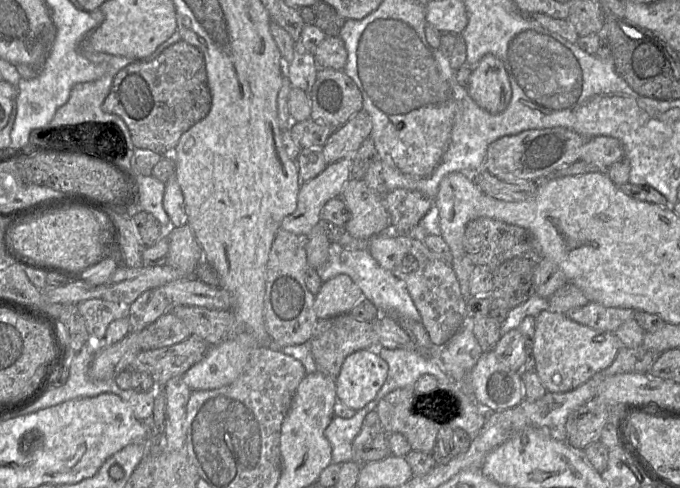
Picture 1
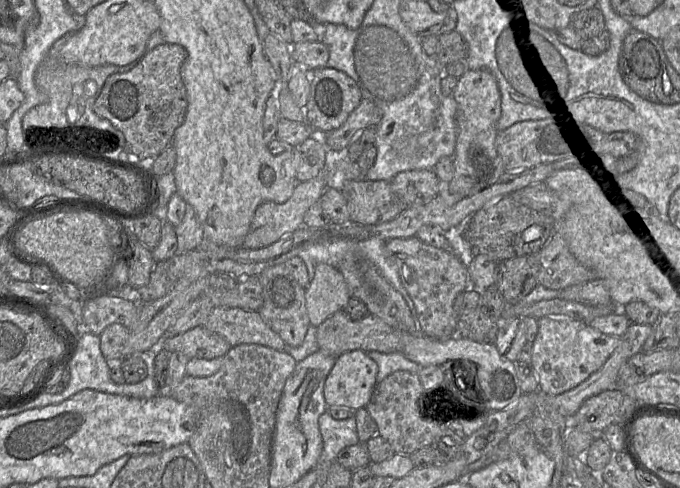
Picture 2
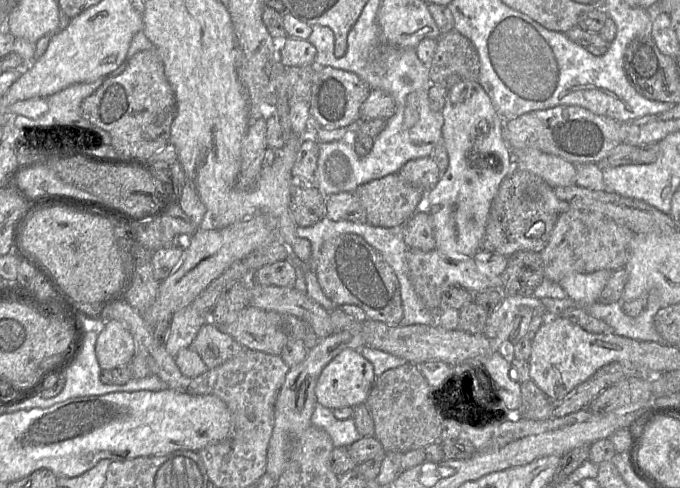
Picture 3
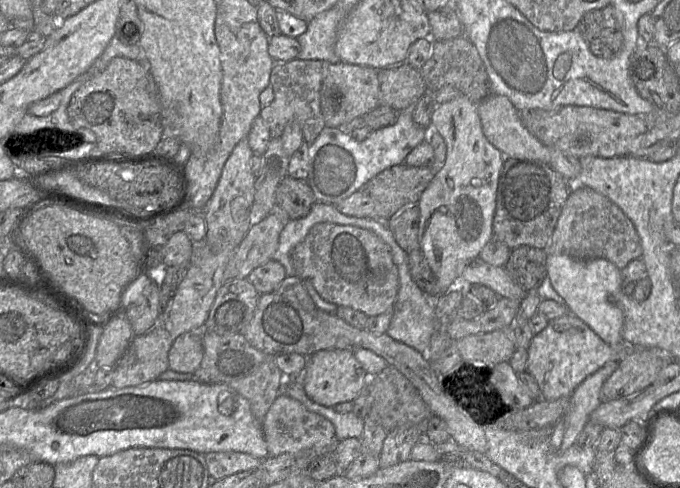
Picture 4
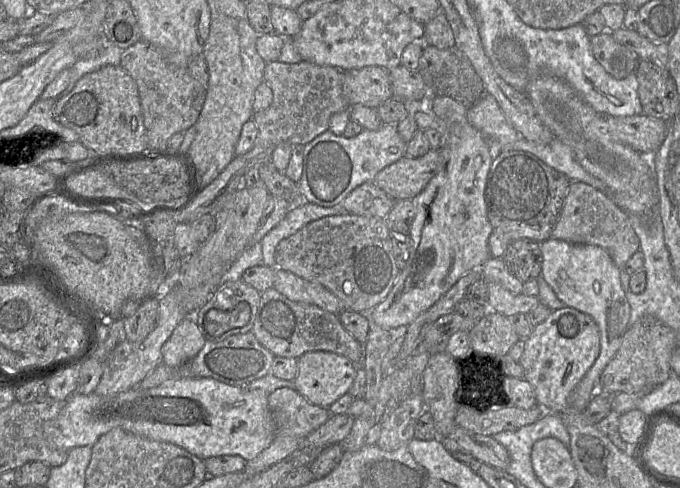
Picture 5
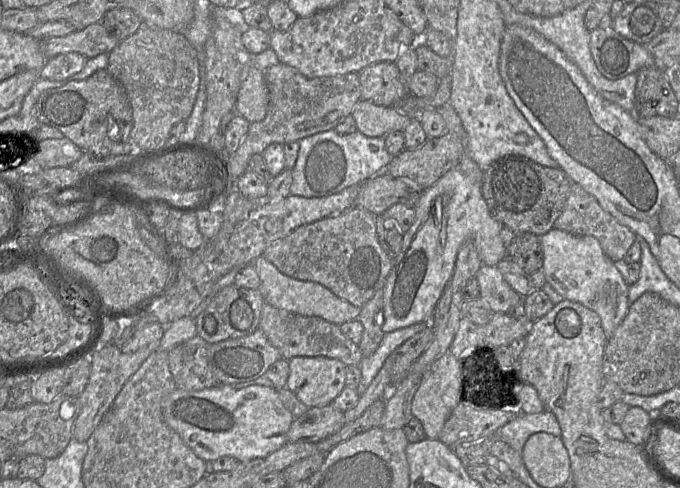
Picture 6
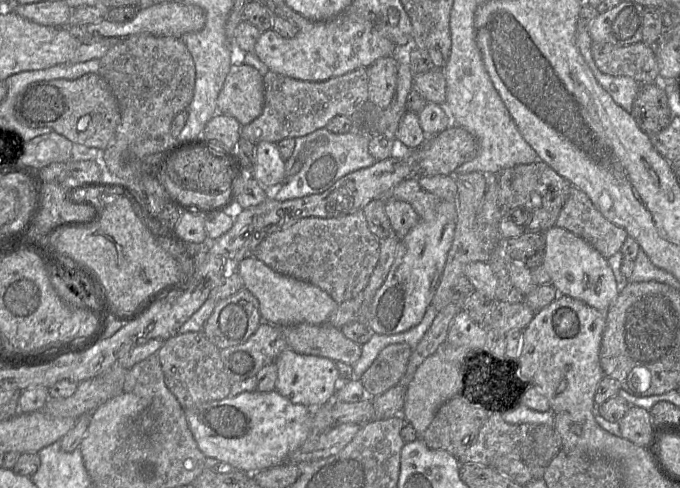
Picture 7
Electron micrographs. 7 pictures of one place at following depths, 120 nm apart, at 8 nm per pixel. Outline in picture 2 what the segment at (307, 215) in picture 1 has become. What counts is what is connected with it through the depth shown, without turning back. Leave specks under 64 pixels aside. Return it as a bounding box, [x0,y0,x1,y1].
[241,171,330,249]

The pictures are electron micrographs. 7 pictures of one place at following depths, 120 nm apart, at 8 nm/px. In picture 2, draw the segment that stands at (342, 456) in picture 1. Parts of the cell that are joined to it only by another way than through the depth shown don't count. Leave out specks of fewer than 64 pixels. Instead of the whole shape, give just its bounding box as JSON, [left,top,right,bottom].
[316,410,360,467]

